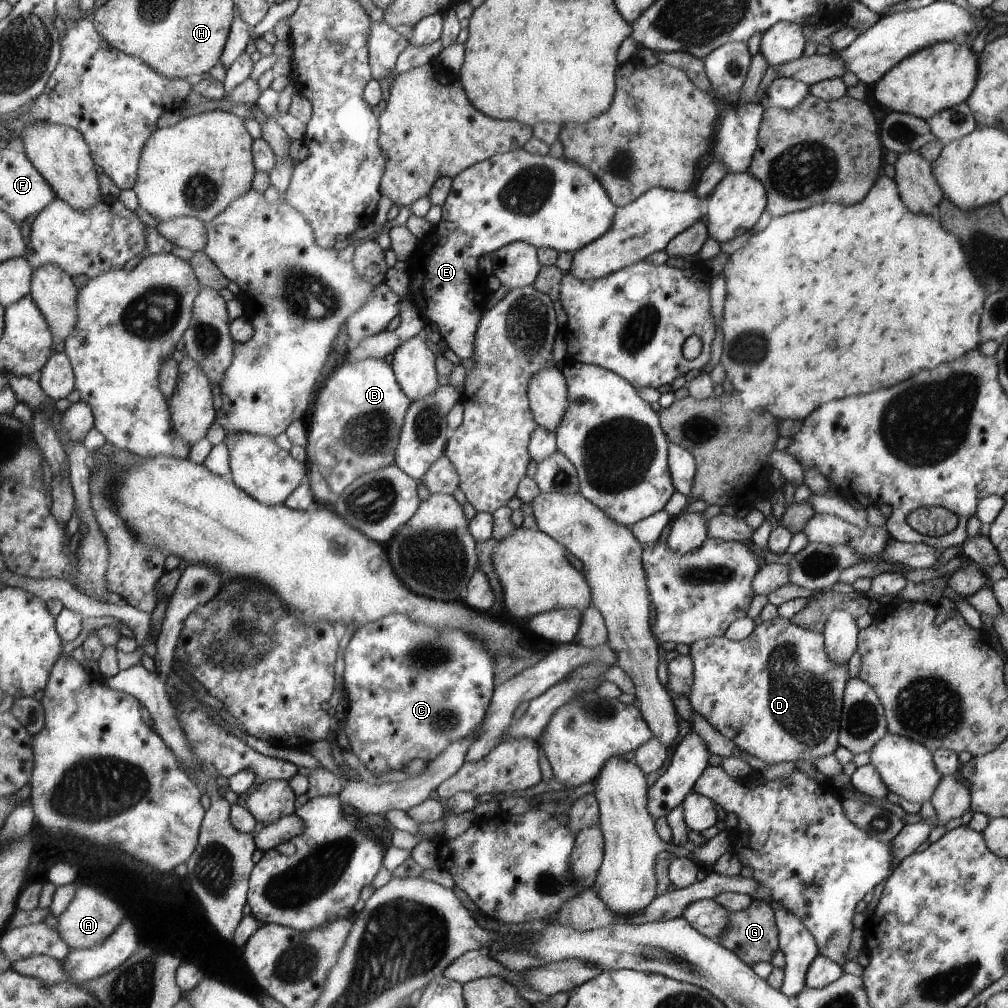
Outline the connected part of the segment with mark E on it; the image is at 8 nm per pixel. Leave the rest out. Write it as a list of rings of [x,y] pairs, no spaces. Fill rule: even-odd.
[[[523,148],[504,154],[491,156],[467,167],[452,179],[452,188],[444,200],[442,217],[425,241],[419,243],[416,255],[407,262],[411,265],[409,286],[412,302],[421,310],[426,323],[434,324],[440,332],[441,340],[461,360],[475,355],[476,332],[483,318],[487,290],[476,286],[478,260],[480,256],[499,250],[514,241],[524,241],[534,248],[551,248],[561,252],[576,252],[583,246],[599,239],[610,231],[619,208],[608,196],[607,189],[588,168],[568,162],[566,158],[550,155],[533,155]]]

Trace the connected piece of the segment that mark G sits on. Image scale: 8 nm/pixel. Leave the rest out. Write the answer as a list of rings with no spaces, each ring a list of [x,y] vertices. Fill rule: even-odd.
[[[754,897],[752,904],[744,910],[730,912],[728,928],[718,941],[724,948],[735,952],[749,965],[756,962],[772,962],[774,952],[778,950],[778,928],[776,928],[775,909],[769,901]]]

